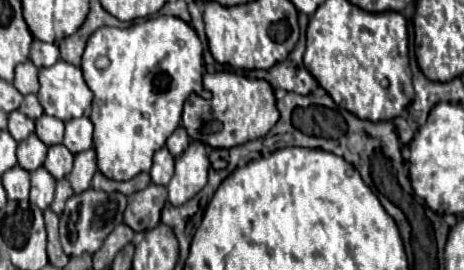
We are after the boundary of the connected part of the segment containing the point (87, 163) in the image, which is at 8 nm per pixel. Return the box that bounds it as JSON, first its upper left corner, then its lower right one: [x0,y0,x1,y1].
[67,148,97,194]

